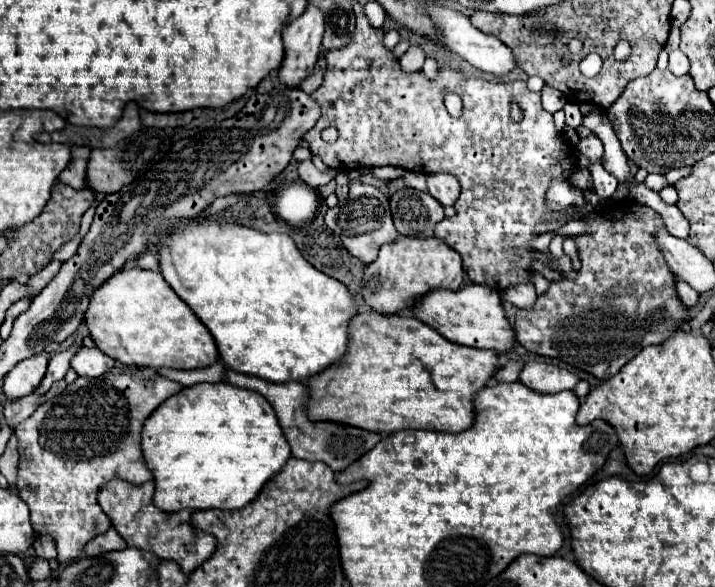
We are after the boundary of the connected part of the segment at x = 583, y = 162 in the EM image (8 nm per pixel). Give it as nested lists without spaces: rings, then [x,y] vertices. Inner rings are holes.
[[[579,153],[577,156],[577,162],[582,167],[587,167],[592,175],[593,184],[596,193],[601,197],[612,197],[615,193],[618,181],[609,174],[599,163],[591,163],[587,157]]]

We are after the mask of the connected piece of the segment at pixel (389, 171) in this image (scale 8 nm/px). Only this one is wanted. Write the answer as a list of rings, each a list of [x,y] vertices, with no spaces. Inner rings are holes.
[[[387,165],[387,167],[373,167],[373,169],[369,169],[369,173],[373,177],[379,177],[379,179],[397,179],[403,175],[403,169]]]

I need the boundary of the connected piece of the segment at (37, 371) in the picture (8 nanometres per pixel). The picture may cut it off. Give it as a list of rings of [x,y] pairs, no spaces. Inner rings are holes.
[[[33,355],[29,359],[23,359],[13,367],[3,381],[3,393],[7,399],[17,401],[27,395],[31,395],[39,383],[43,381],[47,371],[47,357],[45,355]]]

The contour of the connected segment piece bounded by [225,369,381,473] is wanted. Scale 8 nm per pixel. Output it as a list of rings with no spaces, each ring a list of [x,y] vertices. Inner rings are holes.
[[[233,369],[225,371],[225,381],[231,383],[233,387],[243,387],[243,389],[257,391],[271,403],[271,407],[275,409],[277,419],[283,427],[283,433],[285,433],[285,437],[291,445],[291,453],[297,459],[323,461],[335,473],[341,473],[351,463],[361,459],[367,451],[371,451],[381,439],[379,433],[363,431],[359,427],[351,427],[351,425],[343,425],[343,423],[335,423],[335,421],[315,421],[315,423],[309,421],[309,417],[307,417],[309,389],[307,389],[305,383],[267,383],[265,379],[259,379],[259,377],[253,377],[253,375],[243,375],[243,373],[237,373]]]

